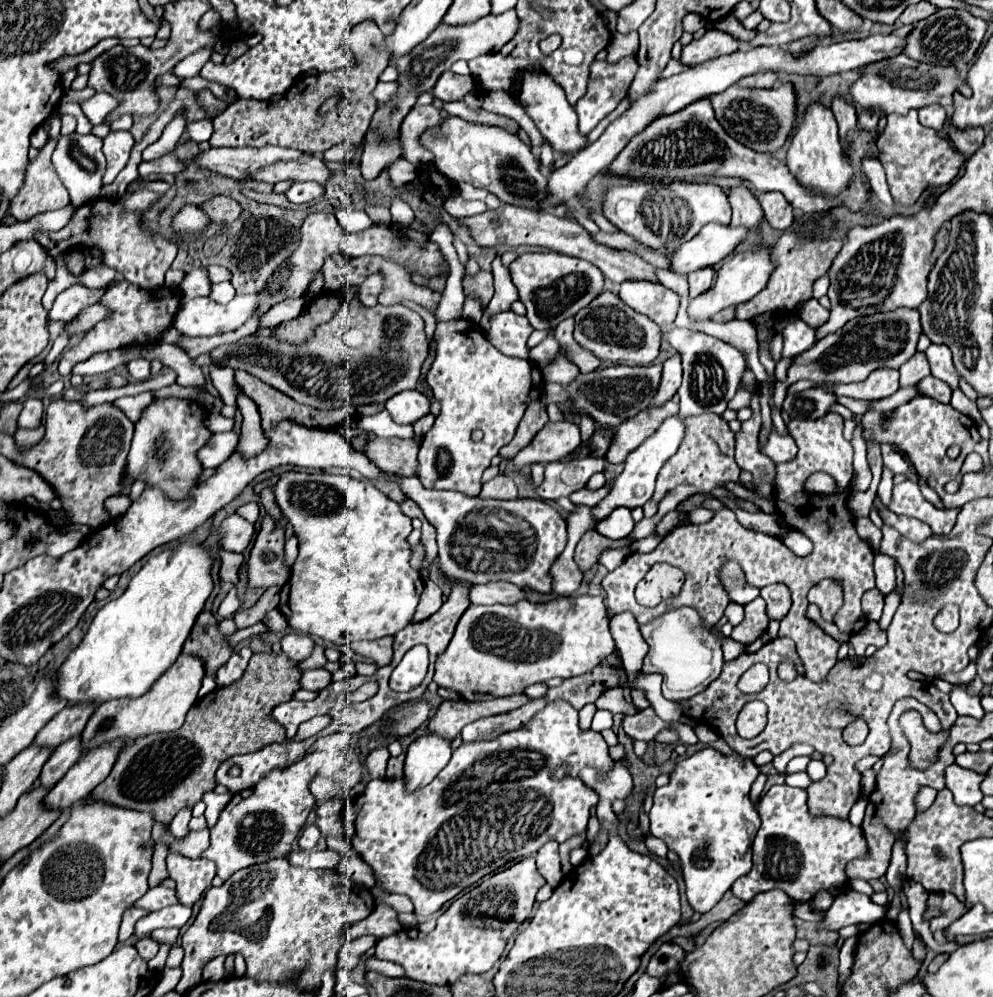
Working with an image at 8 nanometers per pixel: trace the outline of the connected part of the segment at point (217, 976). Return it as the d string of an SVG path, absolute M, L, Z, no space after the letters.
M218 956L211 961L209 961L203 970L204 976L202 976L203 981L219 981L225 975L224 962L225 956Z

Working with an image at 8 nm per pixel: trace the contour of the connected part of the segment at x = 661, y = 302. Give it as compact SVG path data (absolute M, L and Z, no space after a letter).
M647 280L621 282L619 298L637 312L649 316L661 328L673 326L681 300L677 292L665 288L659 282L647 282Z

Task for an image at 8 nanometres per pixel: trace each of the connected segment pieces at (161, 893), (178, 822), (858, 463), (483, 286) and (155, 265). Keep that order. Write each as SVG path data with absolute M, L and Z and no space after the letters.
M155 886L155 888L151 888L143 897L139 898L139 900L135 902L135 906L155 911L160 910L163 906L175 904L175 902L177 902L175 890L169 890L169 888L165 888L165 886Z
M191 804L189 806L185 806L185 808L181 808L181 812L177 812L177 816L171 820L171 832L177 836L177 838L181 838L181 836L185 836L189 830L187 830L187 824L189 824L189 820L191 820Z
M859 416L855 418L857 420L857 430L855 430L855 438L853 438L853 448L855 448L855 460L853 460L853 468L855 468L855 476L853 476L853 482L851 486L855 490L861 490L865 492L871 484L871 470L869 470L869 464L867 464L867 446L861 438L861 420Z
M481 270L475 278L465 276L463 288L465 288L465 294L479 296L483 300L483 306L487 306L493 296L493 276L491 272L485 272L485 270Z
M97 198L85 206L79 206L73 214L67 228L59 232L45 232L37 234L37 242L41 242L49 256L57 256L61 252L71 250L73 246L91 248L97 246L103 252L103 264L109 268L117 268L119 274L127 282L133 282L145 290L157 290L163 286L165 272L171 268L171 262L175 260L177 246L161 236L151 236L141 230L139 226L141 214L123 210L115 198Z

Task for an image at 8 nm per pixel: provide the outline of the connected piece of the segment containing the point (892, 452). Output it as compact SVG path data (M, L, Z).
M881 446L881 452L883 452L883 466L889 468L893 474L905 474L907 480L911 482L919 482L917 478L917 472L913 472L913 466L909 464L909 460L905 460L905 454L901 454L899 450L895 450L893 446Z

